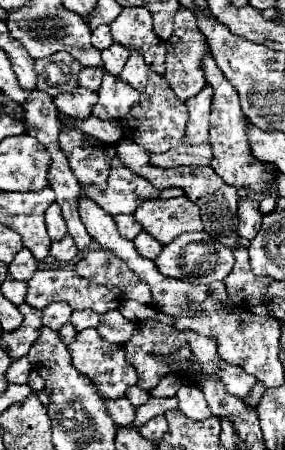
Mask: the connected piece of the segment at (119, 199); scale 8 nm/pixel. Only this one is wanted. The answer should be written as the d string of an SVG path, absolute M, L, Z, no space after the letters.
M117 157L111 165L107 191L101 193L97 187L83 189L87 191L87 195L91 195L91 199L95 199L95 203L99 203L99 207L103 207L113 217L121 213L131 215L135 207L139 207L139 203L147 199L173 199L183 195L183 191L179 189L155 189L147 179L135 175L133 171L127 171L127 167L123 167Z

